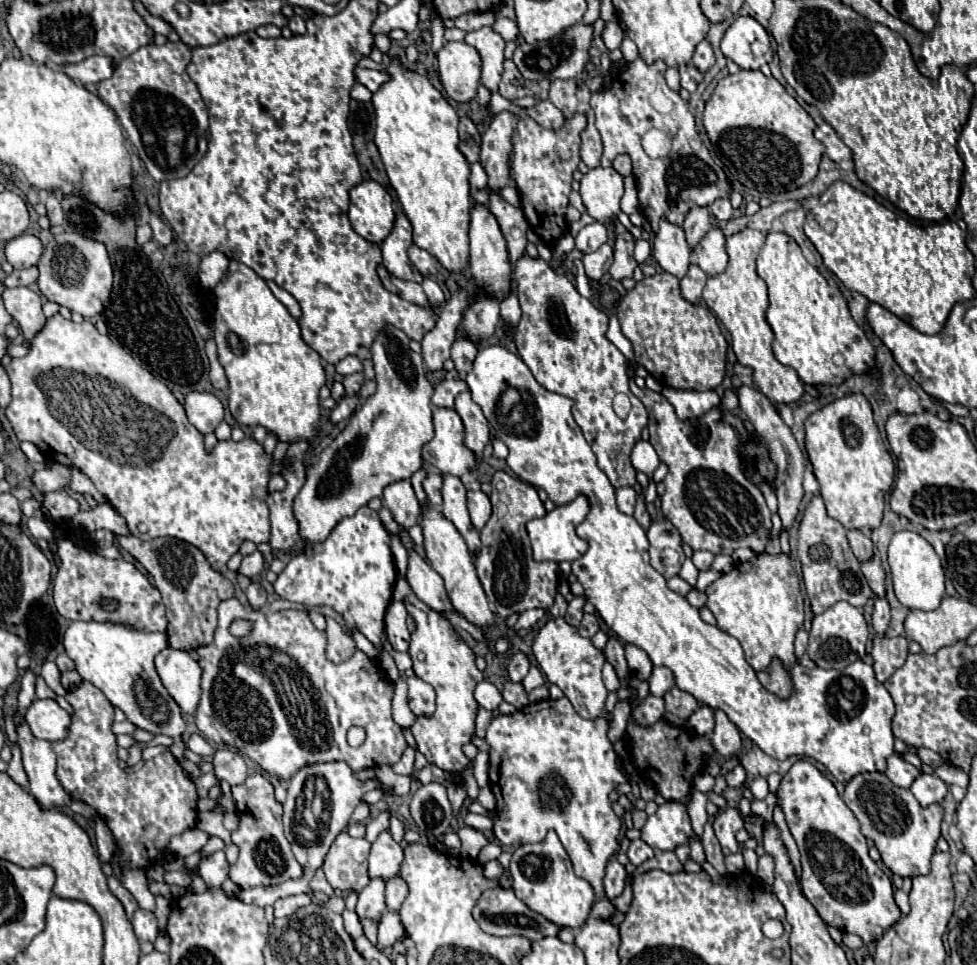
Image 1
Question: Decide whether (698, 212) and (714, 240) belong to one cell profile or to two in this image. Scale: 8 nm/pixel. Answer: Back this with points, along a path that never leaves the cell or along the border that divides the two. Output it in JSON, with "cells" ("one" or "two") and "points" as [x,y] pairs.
{"cells":"two","points":[[693,252],[695,250],[695,247],[697,247],[697,245],[701,242],[701,239],[703,239],[703,237],[714,227],[714,223]]}

